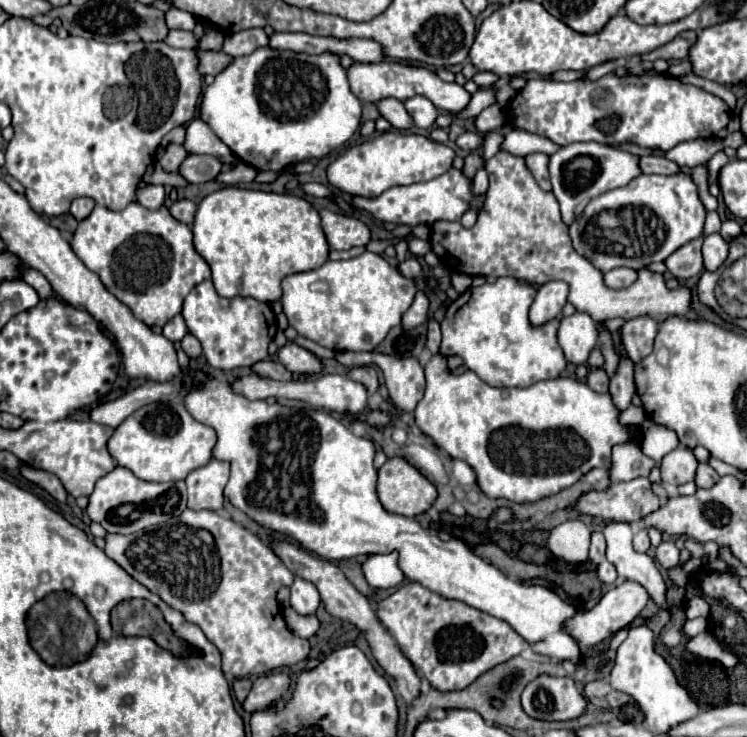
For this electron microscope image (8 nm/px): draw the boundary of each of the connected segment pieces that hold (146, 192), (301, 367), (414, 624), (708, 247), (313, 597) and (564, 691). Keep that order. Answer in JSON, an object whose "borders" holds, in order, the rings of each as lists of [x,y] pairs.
{"borders":[[[[150,184],[136,192],[136,202],[140,202],[144,208],[150,208],[150,210],[162,208],[164,200],[166,200],[166,190],[160,184]]],[[[288,342],[278,350],[278,360],[284,368],[288,368],[294,374],[314,374],[322,370],[320,360],[312,352],[294,342]]],[[[408,582],[388,598],[380,600],[376,616],[398,642],[402,654],[412,662],[412,666],[440,692],[468,688],[472,680],[528,648],[528,642],[522,640],[522,636],[504,620],[480,612],[464,602],[434,594],[418,582]]],[[[708,234],[704,236],[702,244],[702,256],[704,256],[704,268],[714,272],[722,266],[722,262],[728,256],[728,244],[720,234]]],[[[296,578],[290,588],[290,606],[298,614],[306,616],[306,614],[314,614],[318,604],[320,604],[320,594],[318,594],[316,586],[302,578]]],[[[540,674],[536,680],[532,680],[524,692],[522,692],[522,708],[528,716],[538,720],[572,720],[586,712],[586,698],[578,690],[576,682],[570,676],[556,678],[550,674]]]]}

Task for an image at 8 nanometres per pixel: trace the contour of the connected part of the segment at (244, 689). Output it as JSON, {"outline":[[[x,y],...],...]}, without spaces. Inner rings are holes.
{"outline":[[[240,678],[240,680],[234,682],[232,690],[234,690],[238,702],[244,702],[244,700],[246,700],[246,696],[248,696],[248,692],[250,692],[250,686],[252,686],[252,682],[250,682],[248,678]]]}

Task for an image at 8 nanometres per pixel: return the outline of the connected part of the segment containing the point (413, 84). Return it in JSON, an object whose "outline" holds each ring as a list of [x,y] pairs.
{"outline":[[[378,62],[378,64],[352,64],[348,70],[348,80],[352,92],[362,100],[362,102],[378,102],[382,98],[396,98],[396,100],[408,100],[416,94],[426,96],[438,110],[446,110],[452,114],[462,112],[472,94],[464,90],[464,86],[456,82],[444,82],[440,80],[432,70],[424,66],[412,66],[412,64],[402,64],[402,62]]]}

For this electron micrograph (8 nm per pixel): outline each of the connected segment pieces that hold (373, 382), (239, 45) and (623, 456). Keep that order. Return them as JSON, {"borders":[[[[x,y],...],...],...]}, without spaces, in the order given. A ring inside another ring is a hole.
{"borders":[[[[356,366],[356,368],[350,368],[348,378],[354,380],[354,382],[364,384],[370,394],[374,394],[378,390],[378,376],[376,376],[376,370],[372,366]]],[[[250,28],[236,34],[226,36],[224,40],[224,52],[230,56],[244,56],[248,52],[254,52],[256,48],[268,46],[268,36],[262,28]]],[[[618,444],[612,450],[612,468],[610,478],[612,482],[634,480],[638,476],[648,476],[650,470],[656,466],[652,458],[648,458],[640,446],[636,444]]]]}

